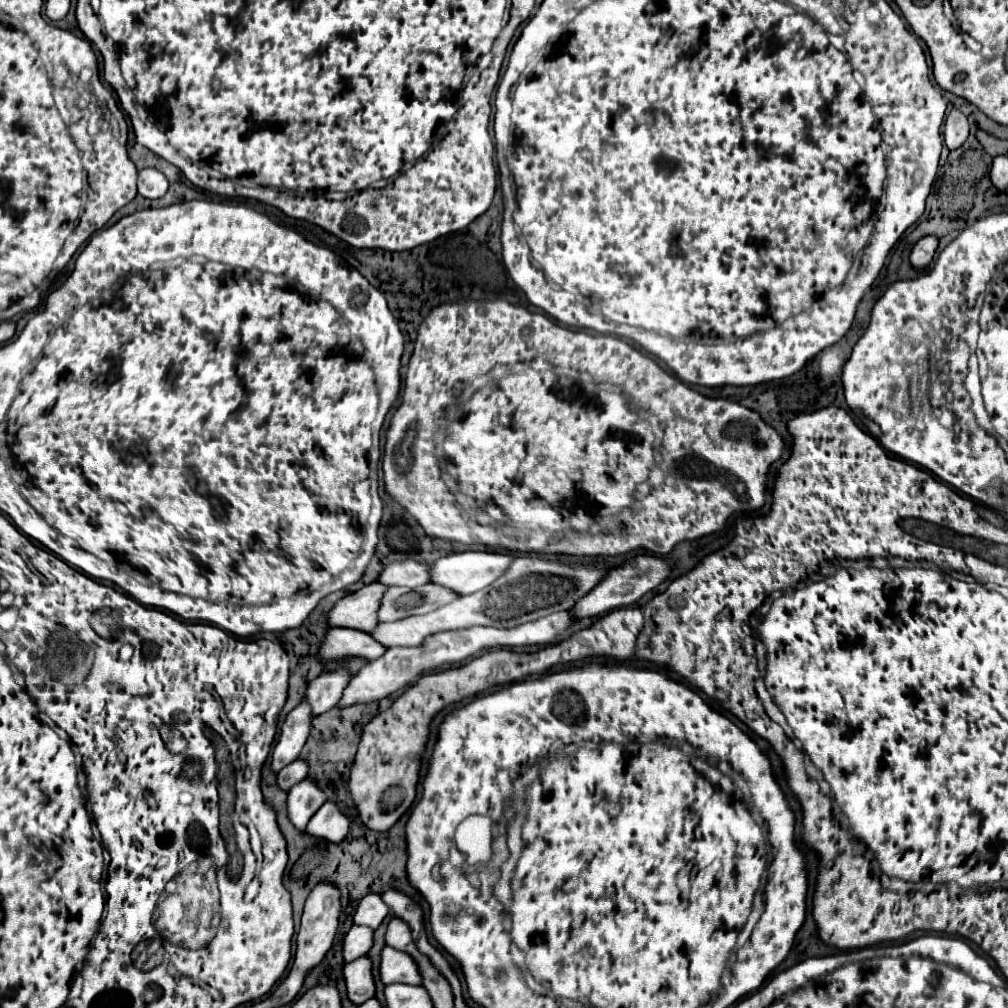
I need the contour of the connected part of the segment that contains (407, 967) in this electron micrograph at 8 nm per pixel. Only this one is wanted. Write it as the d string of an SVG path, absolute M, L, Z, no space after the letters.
M386 945L380 953L380 981L384 985L390 983L420 985L420 971L412 957Z

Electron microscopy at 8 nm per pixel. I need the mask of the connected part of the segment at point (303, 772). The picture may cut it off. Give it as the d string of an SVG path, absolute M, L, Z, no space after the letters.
M292 761L290 765L286 765L278 775L276 775L276 781L278 781L278 787L282 791L288 791L290 787L294 787L296 783L300 783L302 779L306 779L308 775L308 763L306 761Z

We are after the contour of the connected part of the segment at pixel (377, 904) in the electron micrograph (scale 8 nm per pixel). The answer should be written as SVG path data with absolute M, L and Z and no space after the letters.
M370 893L358 903L352 921L354 925L366 925L370 929L376 929L386 915L388 915L388 905L380 899L380 895Z

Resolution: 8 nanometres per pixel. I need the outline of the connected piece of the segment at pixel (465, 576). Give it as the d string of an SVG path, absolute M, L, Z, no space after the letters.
M462 551L446 555L430 565L430 583L446 587L456 595L470 595L494 583L512 559L512 553L492 551Z

